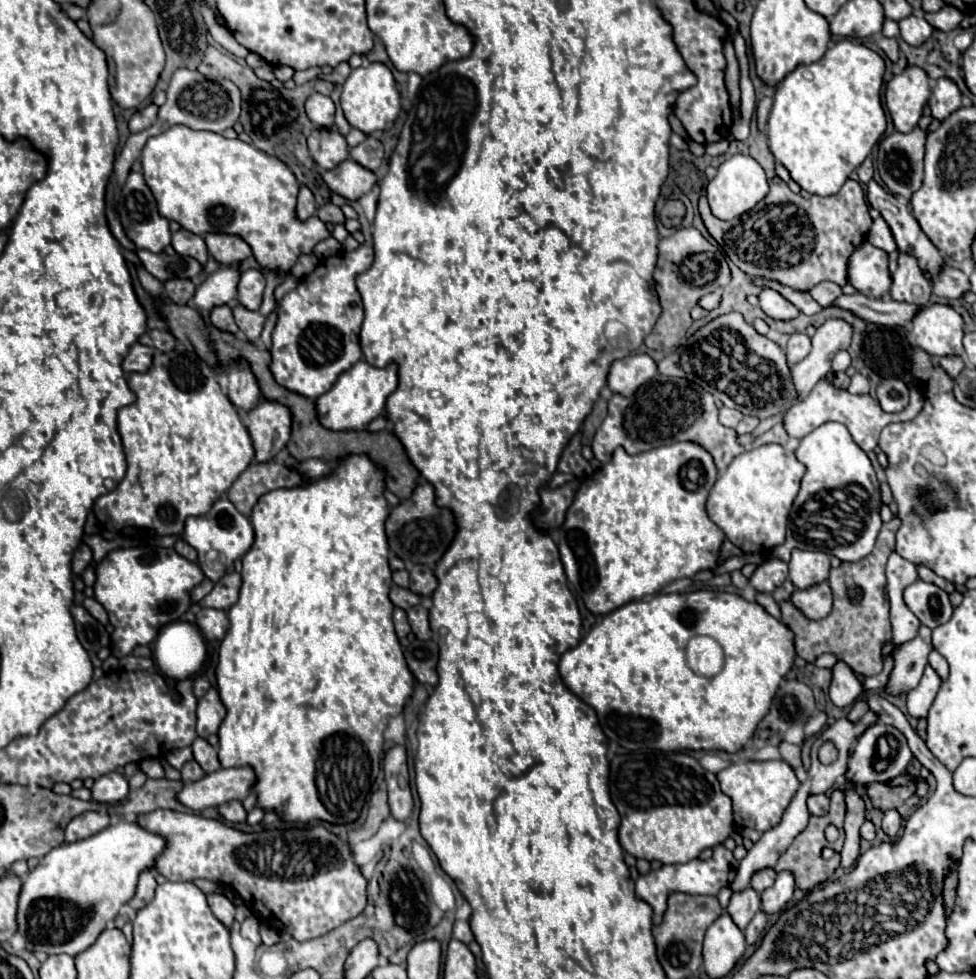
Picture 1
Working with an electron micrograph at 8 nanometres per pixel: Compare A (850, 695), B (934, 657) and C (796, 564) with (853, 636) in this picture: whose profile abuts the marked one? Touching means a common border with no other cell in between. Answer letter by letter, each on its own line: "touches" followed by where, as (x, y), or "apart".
A: touches (848, 665)
B: apart
C: touches (829, 572)

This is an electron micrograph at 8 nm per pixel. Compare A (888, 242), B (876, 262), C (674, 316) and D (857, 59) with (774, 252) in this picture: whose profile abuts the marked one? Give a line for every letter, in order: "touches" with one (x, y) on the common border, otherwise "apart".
A: touches (869, 229)
B: touches (849, 257)
C: touches (723, 250)
D: touches (833, 193)

